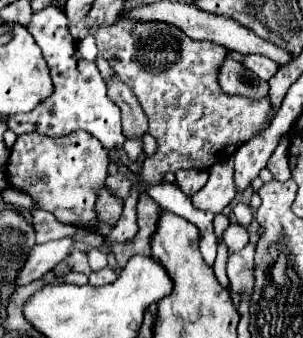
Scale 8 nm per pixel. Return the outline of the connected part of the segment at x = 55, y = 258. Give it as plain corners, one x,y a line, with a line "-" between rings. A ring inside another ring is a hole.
58,239
58,241
48,241
44,245
34,245
28,253
28,259
24,267
20,269
20,275
16,277
16,285
28,285
48,271
52,271
54,265
58,265
72,249
72,239

